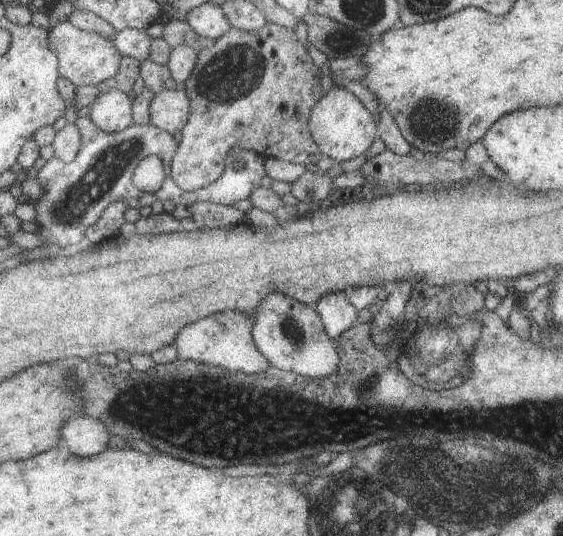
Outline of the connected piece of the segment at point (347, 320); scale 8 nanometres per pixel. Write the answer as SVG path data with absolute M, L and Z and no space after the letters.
M344 291L325 295L314 306L324 320L328 335L336 340L358 324L360 310L347 298Z

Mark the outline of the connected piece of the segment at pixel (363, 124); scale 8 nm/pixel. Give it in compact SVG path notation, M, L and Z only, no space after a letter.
M337 85L327 91L320 102L313 107L311 127L314 139L321 150L335 163L365 154L378 135L377 118L367 110L367 106L355 94Z

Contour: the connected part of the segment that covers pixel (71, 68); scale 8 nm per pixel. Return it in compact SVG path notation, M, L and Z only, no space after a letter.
M71 21L59 23L56 27L50 28L49 32L50 45L60 60L60 74L77 87L99 85L104 80L117 76L120 71L121 61L125 56L111 37L99 31L83 30Z

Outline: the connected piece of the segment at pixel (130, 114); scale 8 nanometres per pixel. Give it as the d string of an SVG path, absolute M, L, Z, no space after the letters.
M121 89L99 93L89 109L89 117L105 132L118 133L134 124L134 100Z

